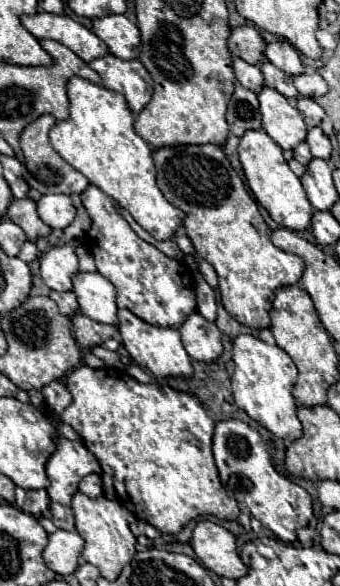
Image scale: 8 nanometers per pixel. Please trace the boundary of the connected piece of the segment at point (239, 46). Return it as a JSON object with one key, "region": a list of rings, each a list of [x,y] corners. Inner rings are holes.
{"region":[[[245,25],[231,31],[229,37],[229,51],[233,57],[239,57],[251,65],[257,65],[265,57],[265,41],[257,33],[255,27]]]}

